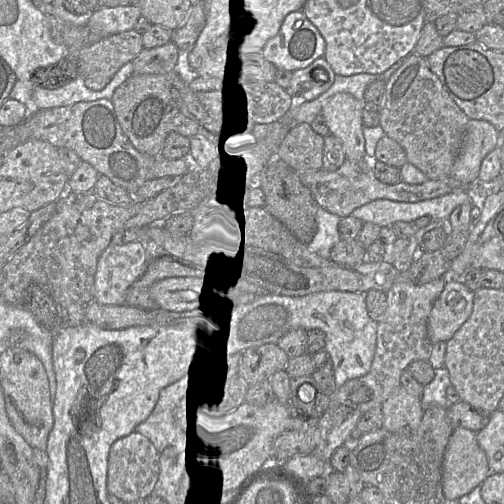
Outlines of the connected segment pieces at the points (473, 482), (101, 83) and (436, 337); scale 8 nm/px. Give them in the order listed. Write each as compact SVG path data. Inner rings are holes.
M463 427L453 429L442 461L442 489L447 500L458 500L470 493L490 474L476 434Z
M135 29L108 36L84 46L77 57L78 75L86 86L100 91L118 70L143 50L142 35Z
M460 279L445 282L431 309L427 332L432 344L447 342L468 320L473 310L474 292Z

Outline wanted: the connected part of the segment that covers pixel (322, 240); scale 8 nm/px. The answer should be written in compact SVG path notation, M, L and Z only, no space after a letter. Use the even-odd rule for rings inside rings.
M318 205L316 209L317 232L307 245L309 250L323 258L330 259L332 248L341 239L339 233L340 219L339 216Z

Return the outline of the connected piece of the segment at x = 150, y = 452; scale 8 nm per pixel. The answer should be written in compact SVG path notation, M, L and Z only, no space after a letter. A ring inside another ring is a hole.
M131 434L116 440L108 458L108 494L113 494L124 502L135 502L152 494L161 472L159 453L153 443L143 434Z

